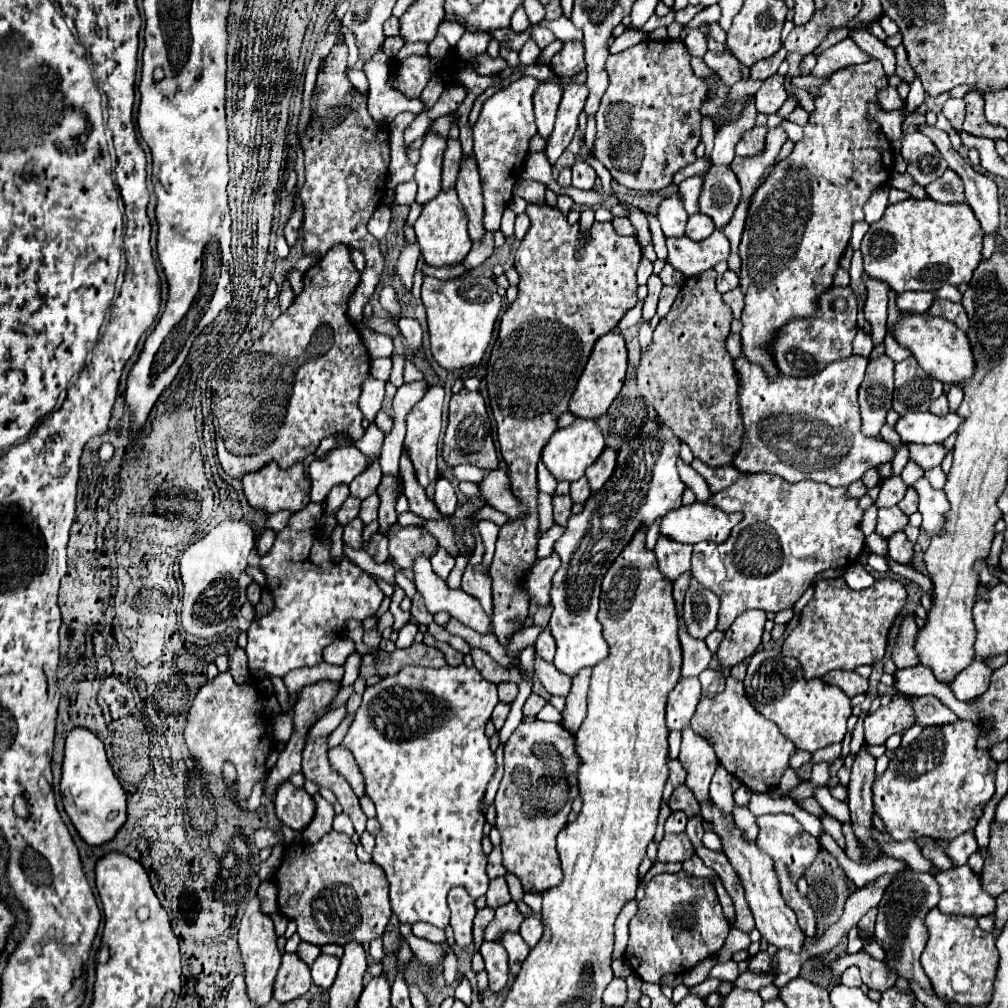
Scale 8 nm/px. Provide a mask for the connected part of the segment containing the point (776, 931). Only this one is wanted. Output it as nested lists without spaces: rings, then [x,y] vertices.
[[[700,802],[700,816],[704,822],[710,822],[714,834],[718,834],[718,838],[722,842],[722,854],[728,858],[730,866],[734,868],[734,872],[740,878],[740,884],[742,884],[744,894],[746,894],[746,902],[752,910],[756,928],[762,934],[762,938],[766,938],[768,944],[774,944],[776,948],[800,950],[800,946],[804,942],[804,932],[800,930],[800,926],[796,922],[794,910],[782,898],[772,858],[766,852],[762,852],[756,846],[756,842],[746,840],[744,832],[736,826],[732,814],[722,812],[714,802]]]

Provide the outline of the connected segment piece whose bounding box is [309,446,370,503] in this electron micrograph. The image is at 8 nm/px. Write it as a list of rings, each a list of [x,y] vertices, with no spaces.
[[[342,446],[332,452],[324,460],[314,460],[309,466],[311,480],[312,502],[321,503],[332,489],[338,484],[350,484],[358,474],[366,470],[370,458],[366,458],[354,446]]]

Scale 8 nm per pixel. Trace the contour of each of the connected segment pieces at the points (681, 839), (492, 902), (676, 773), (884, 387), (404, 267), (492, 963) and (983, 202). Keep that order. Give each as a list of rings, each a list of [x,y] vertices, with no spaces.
[[[664,834],[662,842],[658,844],[658,862],[684,862],[694,856],[694,848],[684,834]]]
[[[494,878],[490,880],[488,892],[486,892],[486,900],[490,908],[498,908],[506,902],[510,902],[510,892],[508,892],[508,884],[504,878]]]
[[[670,760],[668,768],[670,768],[670,776],[668,776],[668,782],[666,782],[666,788],[664,788],[664,798],[662,798],[664,802],[668,802],[672,790],[684,782],[684,768],[678,760]]]
[[[882,354],[868,362],[864,380],[858,388],[858,402],[862,414],[864,434],[878,436],[886,422],[886,412],[892,408],[894,390],[894,362]]]
[[[404,242],[402,250],[400,250],[400,256],[398,256],[398,264],[396,264],[396,274],[402,282],[402,286],[406,290],[412,290],[412,282],[414,282],[414,274],[416,274],[416,264],[420,260],[422,252],[420,252],[420,246],[418,242]]]
[[[484,942],[480,946],[480,954],[486,962],[490,990],[500,992],[508,982],[508,956],[504,954],[504,948],[498,942]]]
[[[918,124],[918,132],[928,136],[936,144],[940,154],[948,162],[950,170],[954,170],[964,180],[968,206],[974,210],[984,234],[996,234],[996,250],[1000,250],[1004,238],[998,234],[998,194],[994,180],[990,180],[984,174],[978,174],[972,166],[968,166],[952,148],[946,132],[928,124]]]

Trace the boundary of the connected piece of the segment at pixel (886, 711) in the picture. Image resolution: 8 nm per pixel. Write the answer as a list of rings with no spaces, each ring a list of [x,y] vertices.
[[[898,692],[886,708],[880,706],[876,712],[870,712],[864,720],[866,744],[872,744],[872,746],[884,744],[892,734],[902,736],[916,722],[914,708],[908,702],[910,702],[910,696]]]

